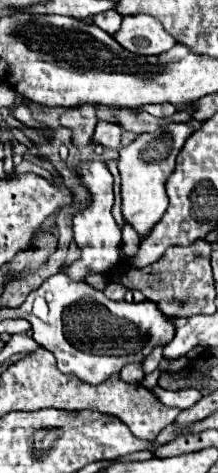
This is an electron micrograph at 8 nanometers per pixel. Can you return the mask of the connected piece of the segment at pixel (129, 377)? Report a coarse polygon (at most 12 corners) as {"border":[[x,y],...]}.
{"border":[[141,365],[125,367],[121,377],[125,383],[141,383],[145,375]]}

